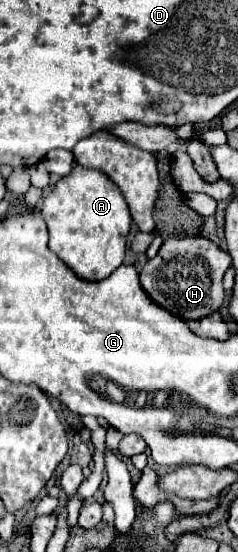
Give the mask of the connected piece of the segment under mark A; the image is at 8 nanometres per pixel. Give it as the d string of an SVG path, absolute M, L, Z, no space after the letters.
M75 165L73 171L59 179L45 197L41 215L49 229L49 249L79 279L101 281L123 265L131 215L121 191L117 191L101 171L89 171Z

